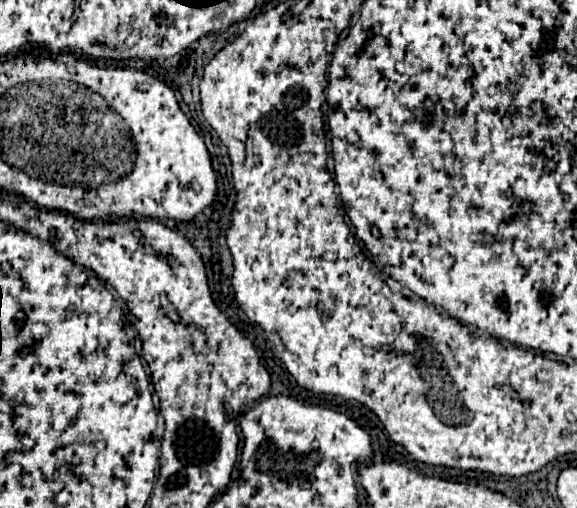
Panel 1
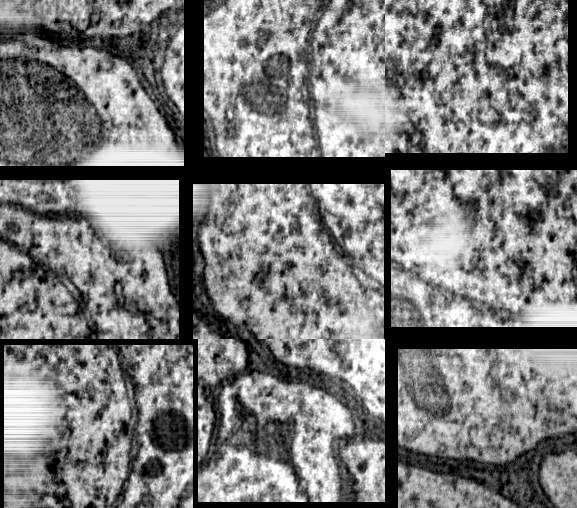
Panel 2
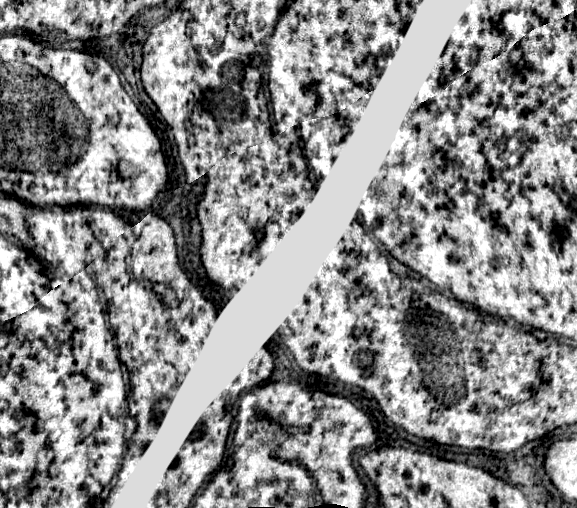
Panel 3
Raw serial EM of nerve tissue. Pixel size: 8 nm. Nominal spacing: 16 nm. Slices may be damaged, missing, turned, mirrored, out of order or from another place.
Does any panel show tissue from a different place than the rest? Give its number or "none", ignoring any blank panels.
none

